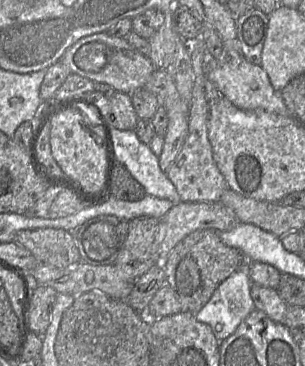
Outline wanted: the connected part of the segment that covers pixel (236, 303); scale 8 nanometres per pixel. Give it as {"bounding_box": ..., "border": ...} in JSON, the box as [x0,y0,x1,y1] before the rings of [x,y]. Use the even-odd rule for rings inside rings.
{"bounding_box":[196,268,255,341],"border":[[[240,268],[216,288],[196,319],[209,325],[219,341],[225,340],[255,309],[251,285],[246,269]]]}

